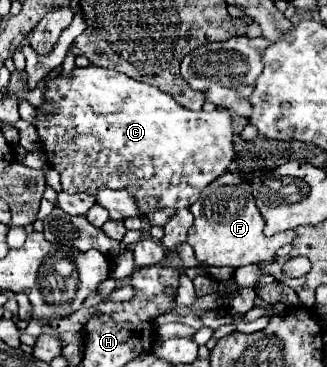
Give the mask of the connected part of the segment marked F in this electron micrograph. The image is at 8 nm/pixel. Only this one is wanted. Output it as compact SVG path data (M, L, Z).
M224 173L222 177L218 177L216 181L212 181L210 185L204 187L200 199L196 203L192 203L190 207L192 215L194 215L194 223L188 229L188 243L192 245L196 259L200 263L206 265L218 265L218 267L244 267L244 265L266 265L272 259L276 259L276 251L280 247L284 247L286 243L292 243L296 239L294 231L284 231L284 233L276 233L272 237L264 235L264 217L260 215L254 199L252 199L252 191L250 191L250 183L242 181L238 173Z

